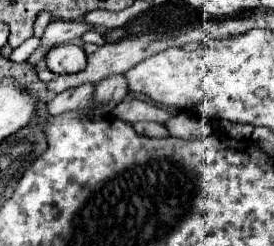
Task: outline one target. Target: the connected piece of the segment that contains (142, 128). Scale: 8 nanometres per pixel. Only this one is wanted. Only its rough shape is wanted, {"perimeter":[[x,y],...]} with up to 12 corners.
{"perimeter":[[133,123],[139,135],[165,137],[165,127],[159,123]]}

